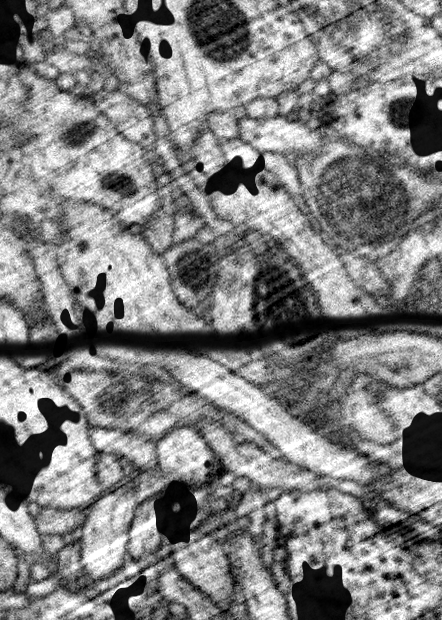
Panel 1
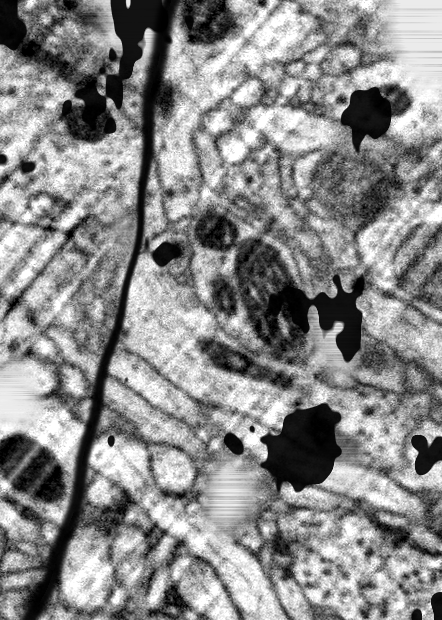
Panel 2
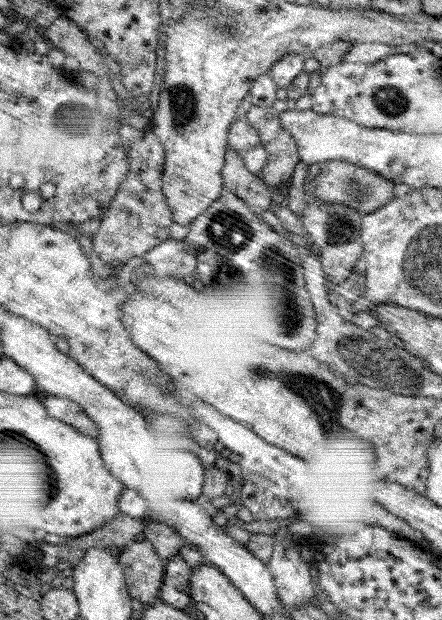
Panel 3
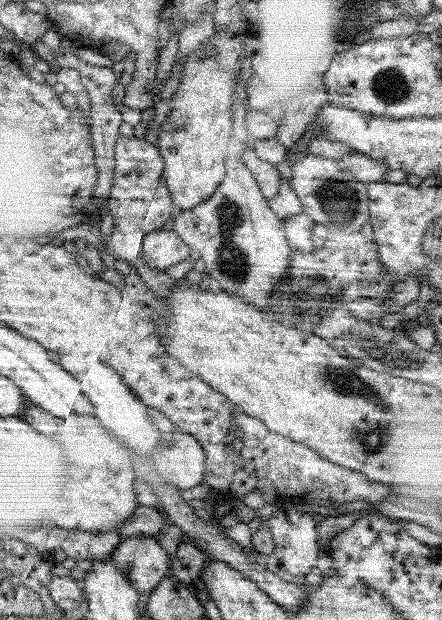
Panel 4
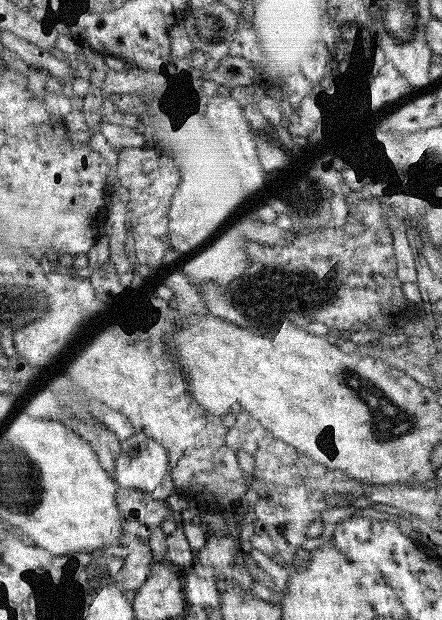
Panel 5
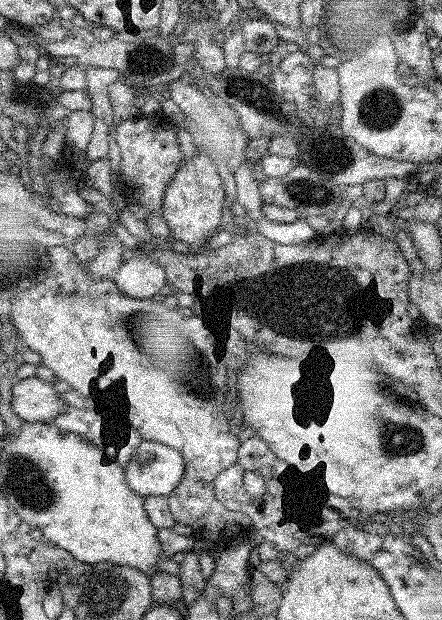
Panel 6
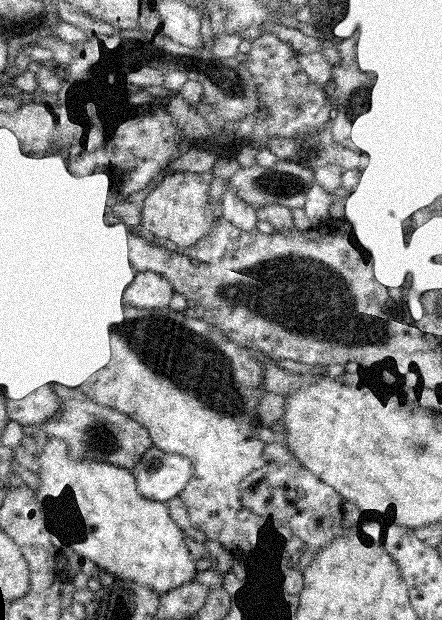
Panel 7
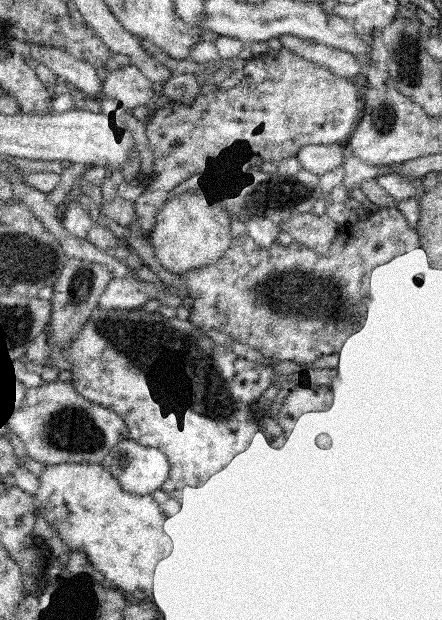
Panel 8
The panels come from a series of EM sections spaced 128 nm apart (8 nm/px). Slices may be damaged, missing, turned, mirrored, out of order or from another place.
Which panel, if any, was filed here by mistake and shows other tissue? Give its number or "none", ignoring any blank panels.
none

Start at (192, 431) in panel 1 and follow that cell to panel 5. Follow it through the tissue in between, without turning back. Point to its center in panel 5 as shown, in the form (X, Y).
(142, 465)

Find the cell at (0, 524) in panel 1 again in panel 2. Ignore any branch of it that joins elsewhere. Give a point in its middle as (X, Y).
(21, 526)

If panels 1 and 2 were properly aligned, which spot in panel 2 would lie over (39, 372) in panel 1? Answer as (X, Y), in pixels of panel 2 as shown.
(55, 400)

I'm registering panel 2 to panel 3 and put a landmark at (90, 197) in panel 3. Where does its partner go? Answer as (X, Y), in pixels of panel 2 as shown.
(100, 200)

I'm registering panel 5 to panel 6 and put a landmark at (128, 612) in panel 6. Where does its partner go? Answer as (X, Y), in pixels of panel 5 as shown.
(123, 586)

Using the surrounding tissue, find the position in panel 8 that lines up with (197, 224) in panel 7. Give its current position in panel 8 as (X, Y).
(214, 230)

